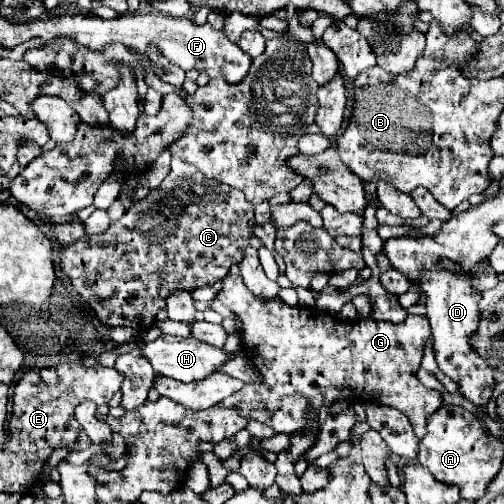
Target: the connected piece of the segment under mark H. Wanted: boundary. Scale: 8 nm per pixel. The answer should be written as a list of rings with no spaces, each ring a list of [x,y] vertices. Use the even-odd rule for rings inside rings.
[[[163,334],[161,338],[157,338],[155,342],[149,342],[143,350],[143,356],[153,364],[155,372],[163,374],[163,376],[169,376],[169,378],[175,378],[175,380],[183,380],[183,382],[195,382],[195,380],[201,380],[201,378],[207,378],[209,374],[217,372],[223,364],[227,364],[231,358],[235,358],[237,354],[243,354],[243,350],[235,350],[233,354],[223,350],[223,348],[215,348],[215,346],[209,346],[193,336],[187,336],[187,338],[179,338],[179,336],[169,336],[169,334]]]

